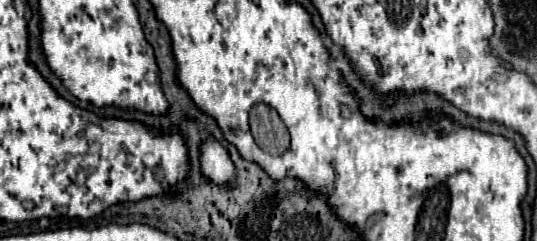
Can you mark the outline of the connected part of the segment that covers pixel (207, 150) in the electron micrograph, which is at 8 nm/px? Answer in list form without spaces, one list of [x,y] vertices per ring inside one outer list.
[[[208,140],[202,146],[202,172],[212,182],[228,182],[234,176],[234,164],[228,152],[216,140]]]

